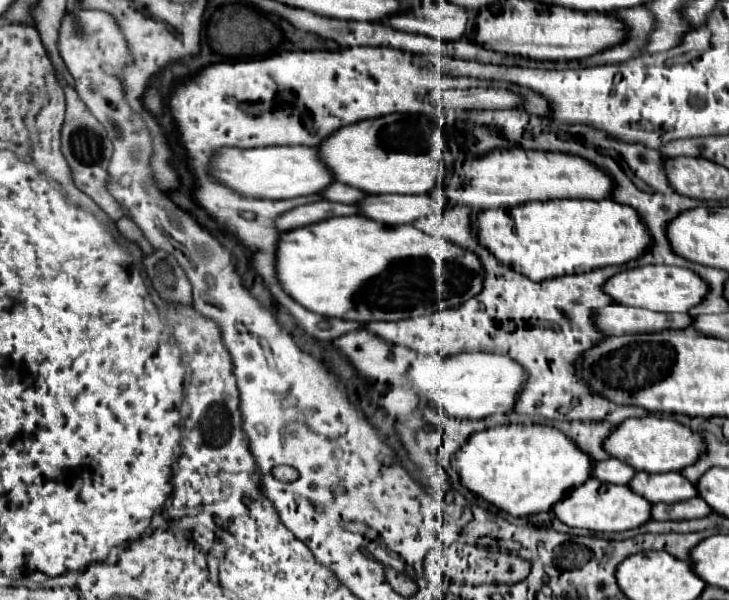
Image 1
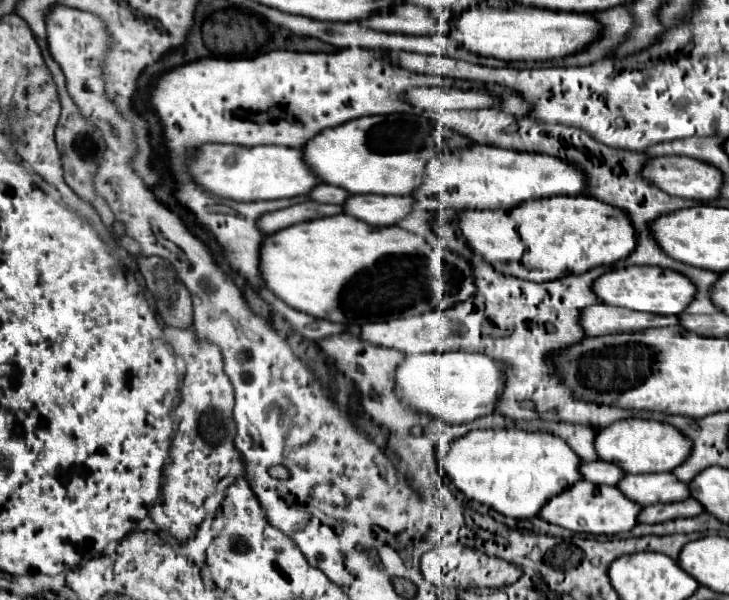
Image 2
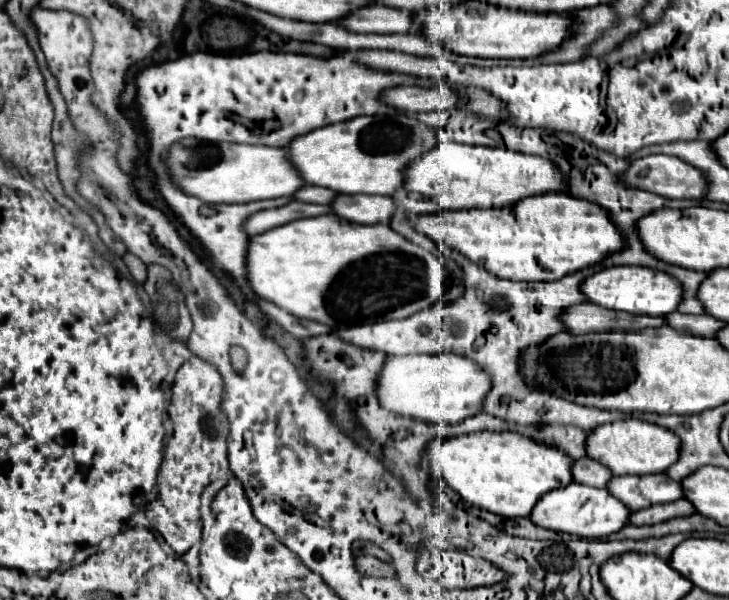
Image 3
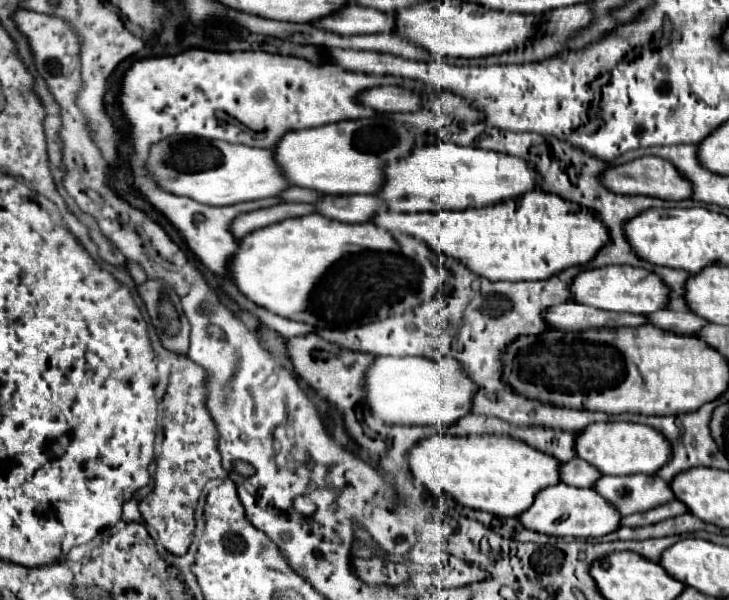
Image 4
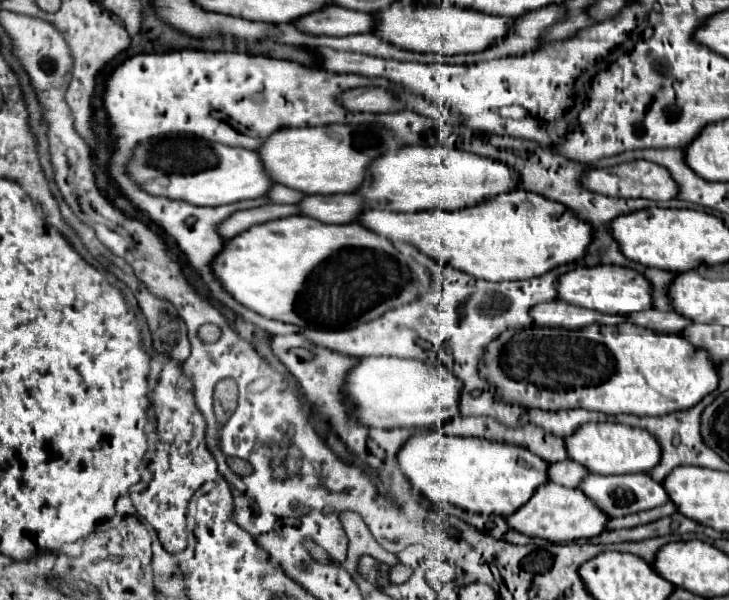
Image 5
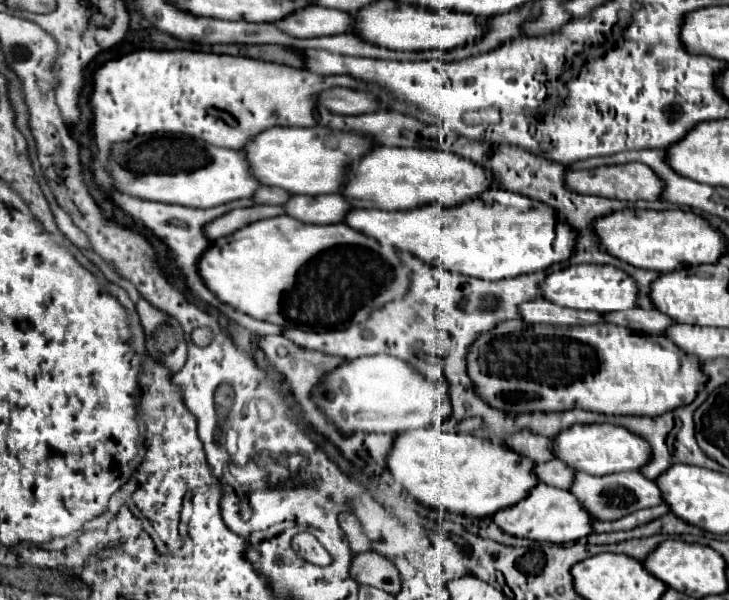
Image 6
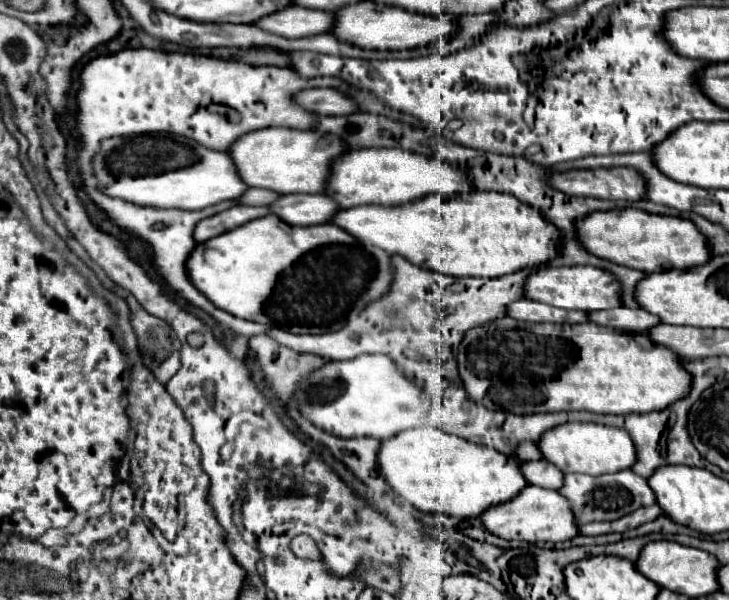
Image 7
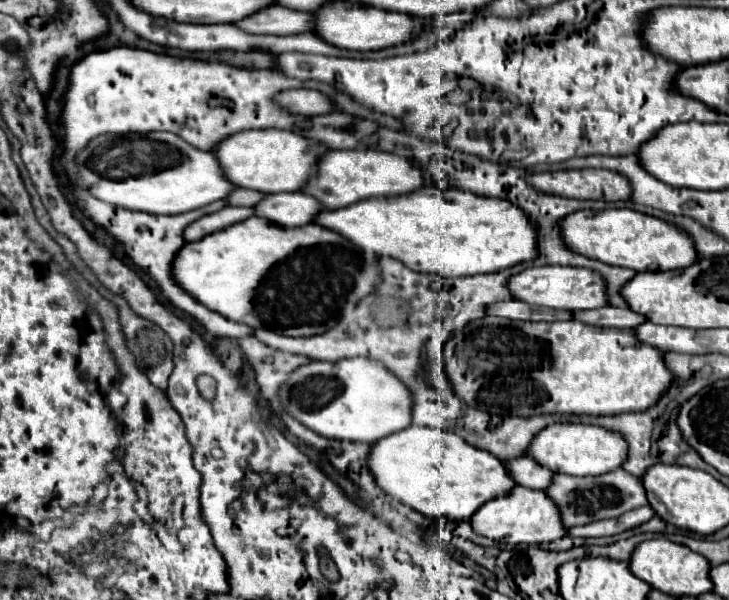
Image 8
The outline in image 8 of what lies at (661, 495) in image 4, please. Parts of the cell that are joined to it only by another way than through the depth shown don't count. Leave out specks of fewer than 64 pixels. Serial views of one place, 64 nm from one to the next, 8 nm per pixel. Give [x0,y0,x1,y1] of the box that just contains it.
[544,468,648,528]

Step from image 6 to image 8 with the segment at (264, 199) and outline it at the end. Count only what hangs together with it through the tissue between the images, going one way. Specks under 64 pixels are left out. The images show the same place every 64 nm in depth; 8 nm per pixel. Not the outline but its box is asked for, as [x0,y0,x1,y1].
[226,188,262,206]

